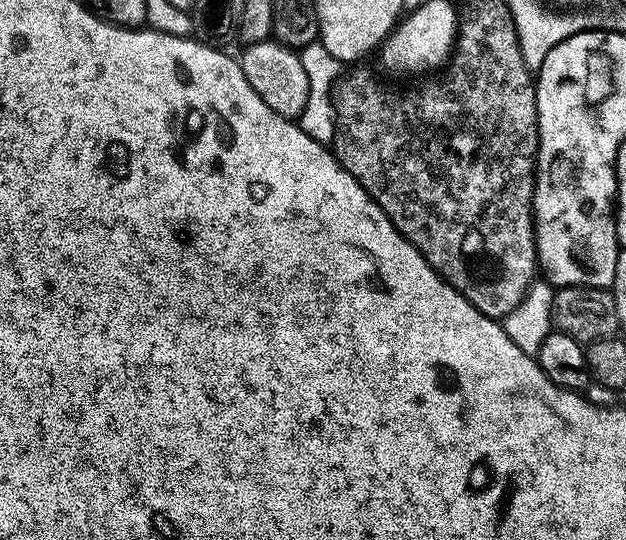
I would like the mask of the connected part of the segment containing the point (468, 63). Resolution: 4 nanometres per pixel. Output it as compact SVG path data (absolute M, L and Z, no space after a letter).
M507 3L486 5L477 14L473 24L465 23L461 27L447 72L448 81L445 84L436 84L433 88L426 89L421 94L420 100L388 100L383 86L370 73L351 73L347 77L346 92L340 92L344 96L342 106L336 106L334 155L336 161L368 191L370 198L387 214L390 222L394 222L397 230L424 255L426 262L446 283L454 286L454 290L458 290L458 294L462 294L462 298L466 298L466 302L470 302L470 306L474 306L492 320L503 322L523 302L526 294L532 289L532 285L537 283L540 267L538 246L536 245L536 215L534 214L536 159L540 149L536 80L533 69L528 66L526 58L523 57L519 35Z

